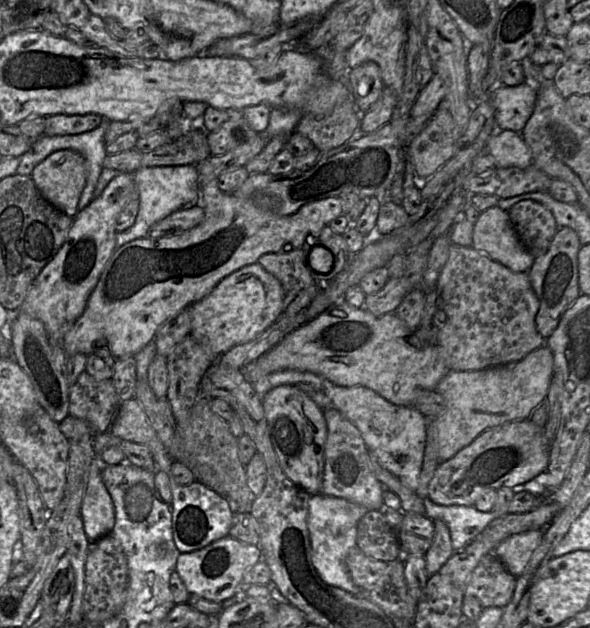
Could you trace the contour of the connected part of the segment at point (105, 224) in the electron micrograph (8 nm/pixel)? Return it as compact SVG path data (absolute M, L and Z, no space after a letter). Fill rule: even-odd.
M119 173L112 179L100 196L77 213L64 244L33 281L18 311L41 321L51 344L63 348L64 335L84 312L90 294L116 249L117 218L133 191L132 173Z

